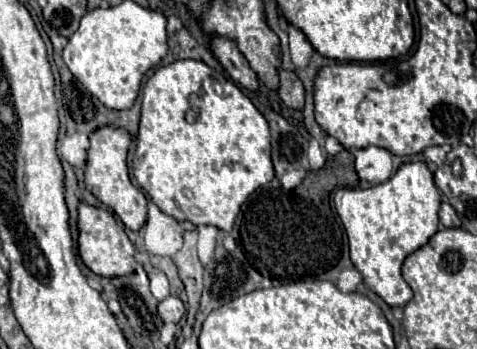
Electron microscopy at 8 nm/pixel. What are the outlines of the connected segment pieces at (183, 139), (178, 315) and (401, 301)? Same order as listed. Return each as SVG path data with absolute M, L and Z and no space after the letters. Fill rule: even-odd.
M177 60L157 68L145 82L142 94L137 150L133 158L137 184L151 196L161 212L173 216L177 222L189 220L195 226L215 226L231 232L241 204L259 186L275 178L267 120L233 82L201 60Z
M171 296L171 298L165 298L163 302L159 302L159 310L157 312L159 312L163 322L177 324L185 314L185 306L177 296Z
M407 162L387 182L377 185L359 178L355 188L341 188L335 194L335 210L349 236L353 266L389 306L405 306L413 298L401 276L401 264L439 230L439 204L441 194L425 162Z

